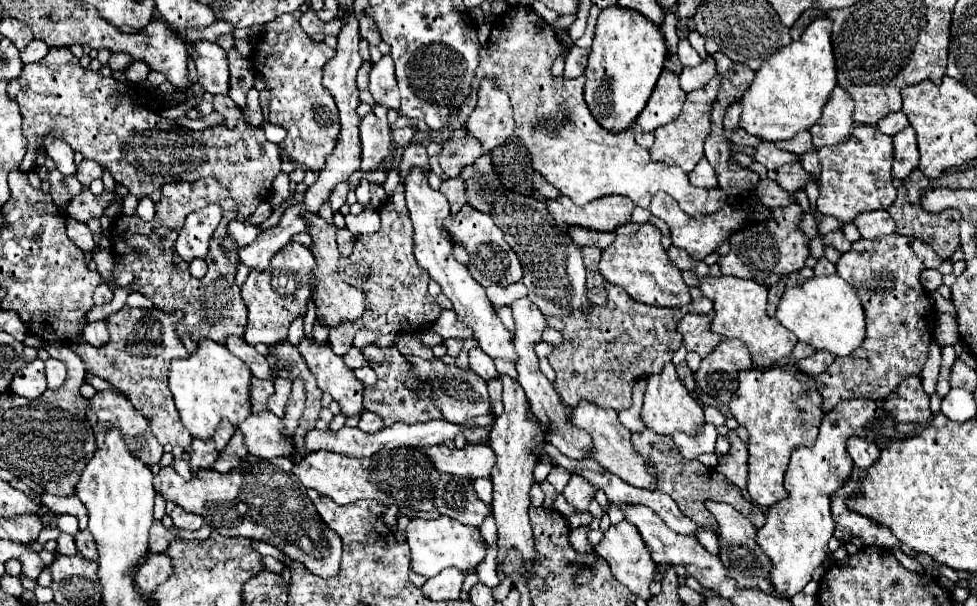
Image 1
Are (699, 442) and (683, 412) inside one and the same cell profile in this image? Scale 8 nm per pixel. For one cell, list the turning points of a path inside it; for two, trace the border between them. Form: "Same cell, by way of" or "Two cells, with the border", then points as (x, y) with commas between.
Two cells, with the border (672, 436), (672, 433), (676, 431), (683, 431), (688, 435), (693, 435), (699, 431), (702, 425), (707, 423)

